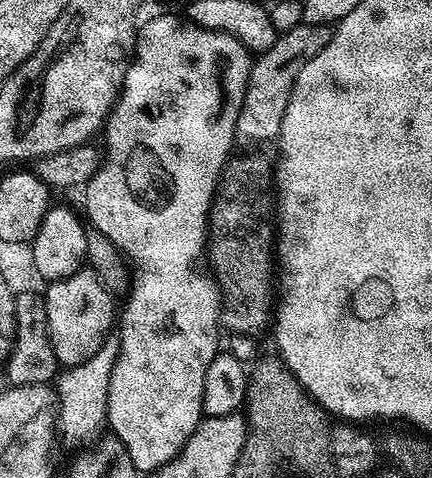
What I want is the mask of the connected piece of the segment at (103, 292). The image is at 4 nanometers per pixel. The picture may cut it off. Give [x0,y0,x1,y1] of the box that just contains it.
[45,268,116,368]

